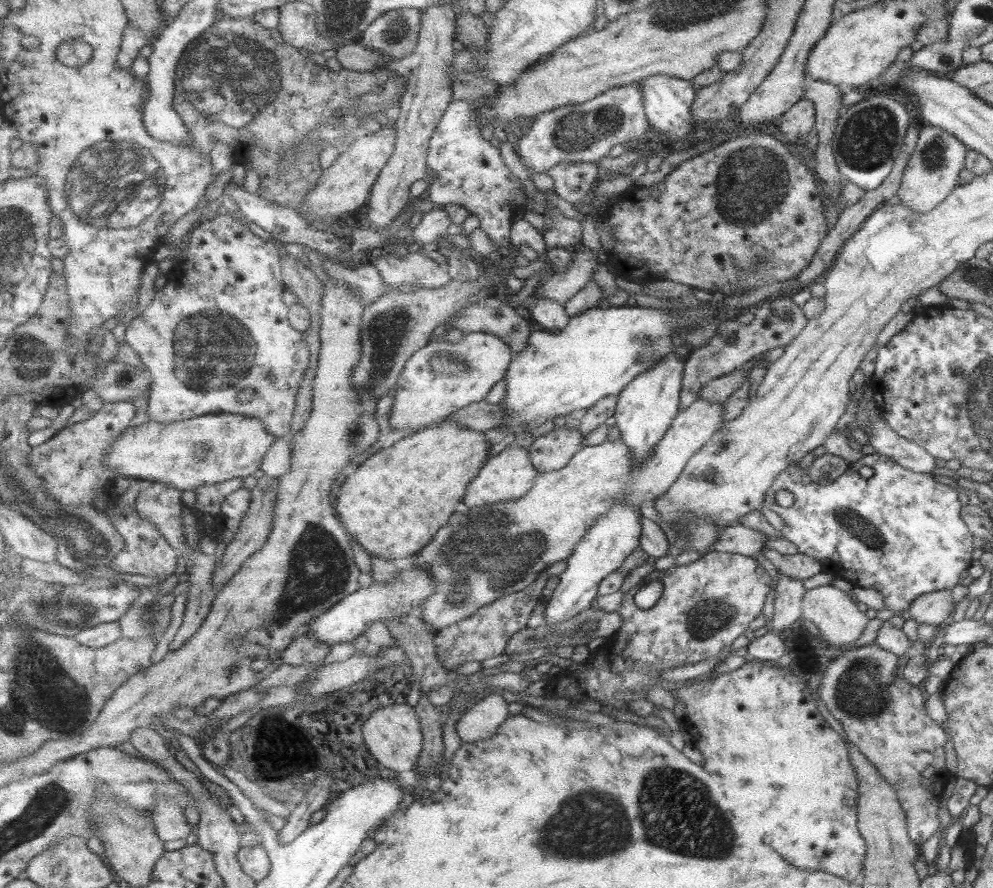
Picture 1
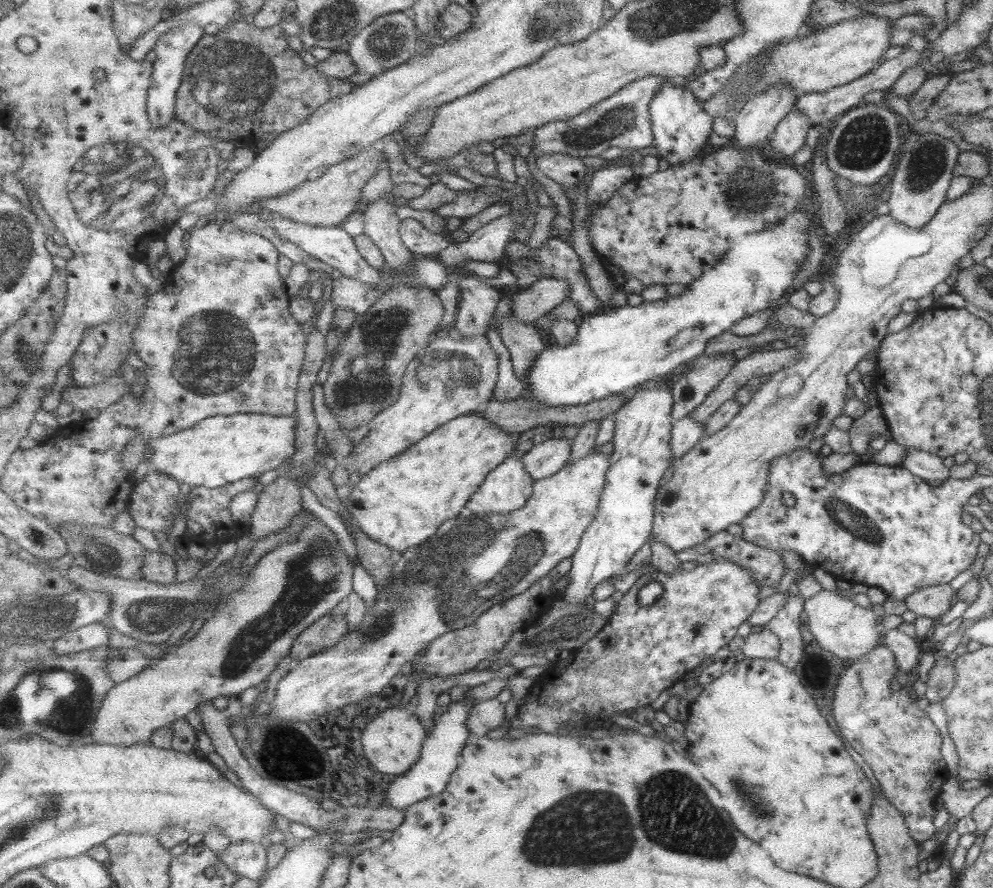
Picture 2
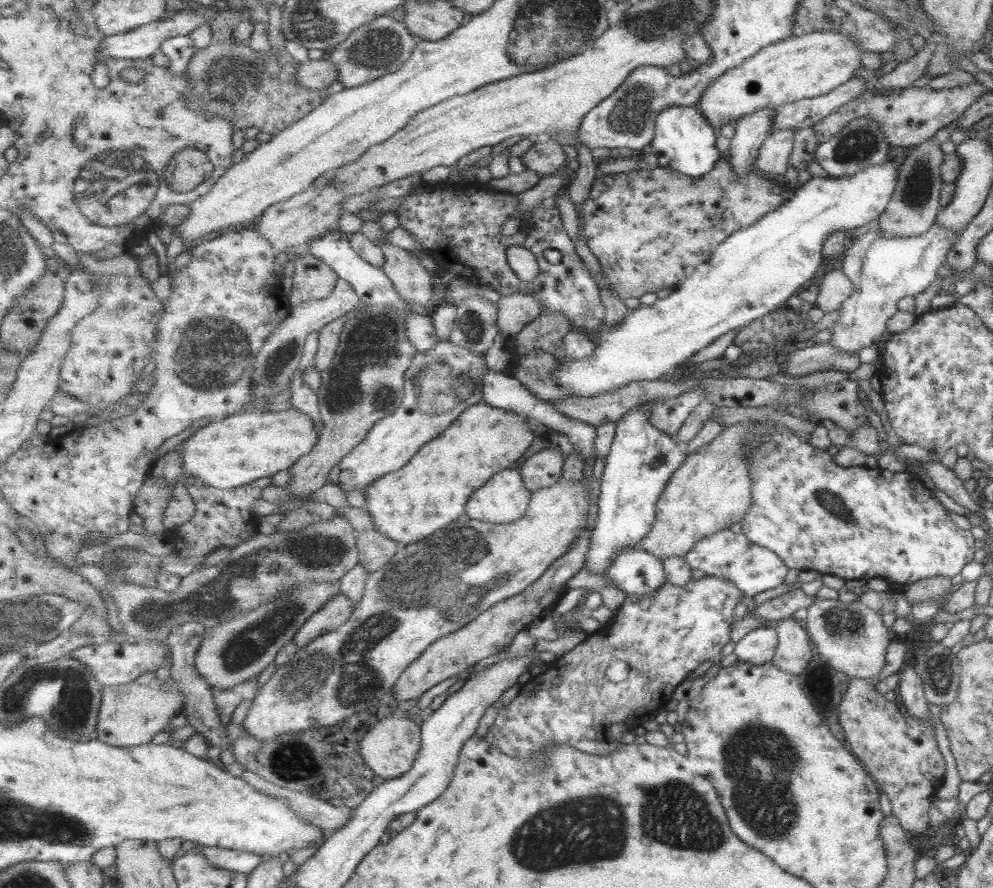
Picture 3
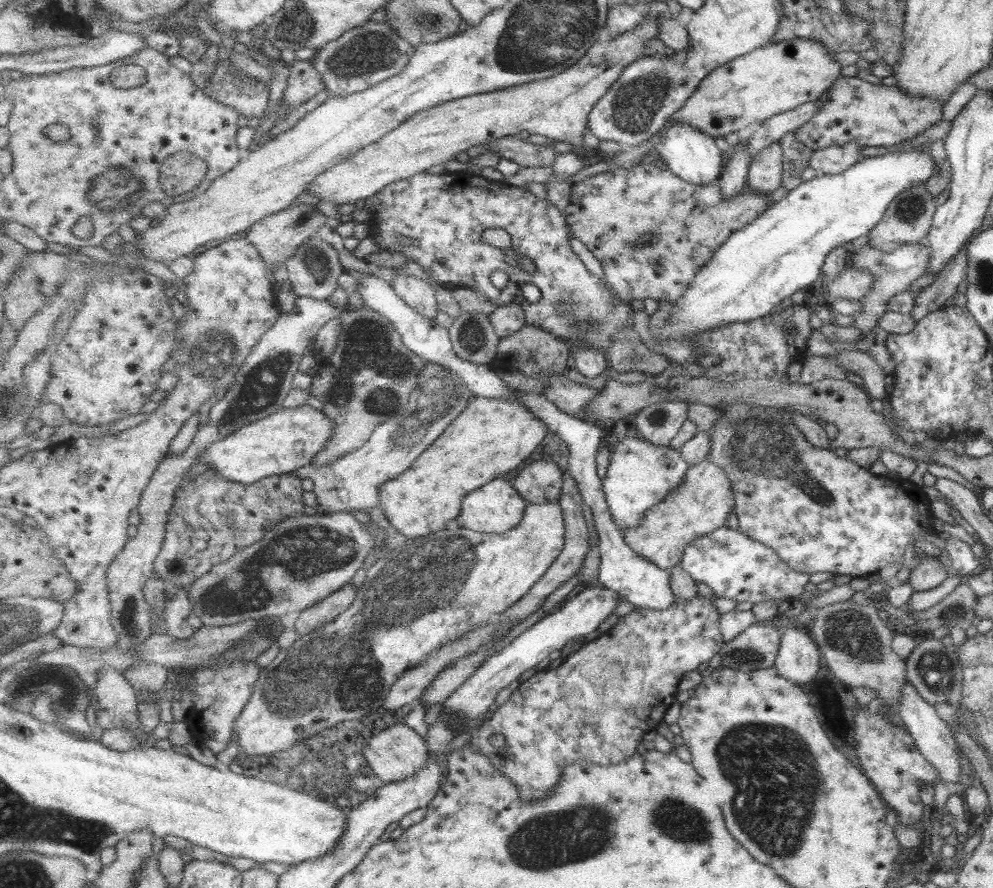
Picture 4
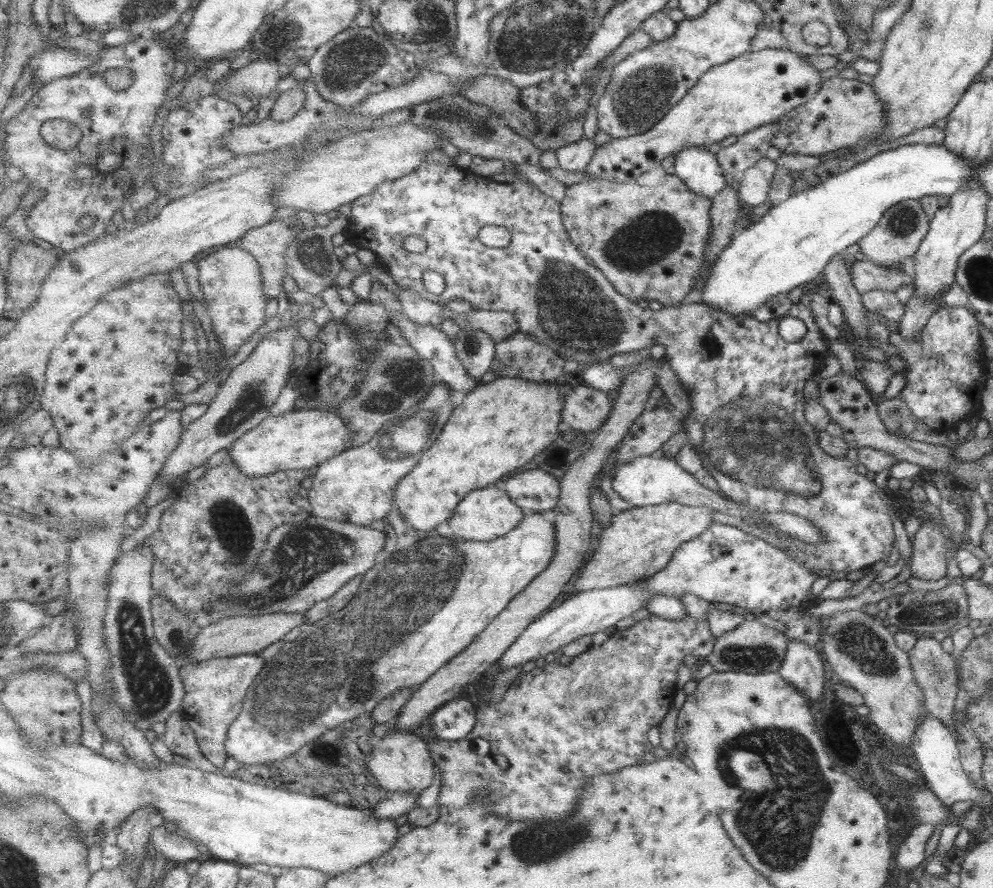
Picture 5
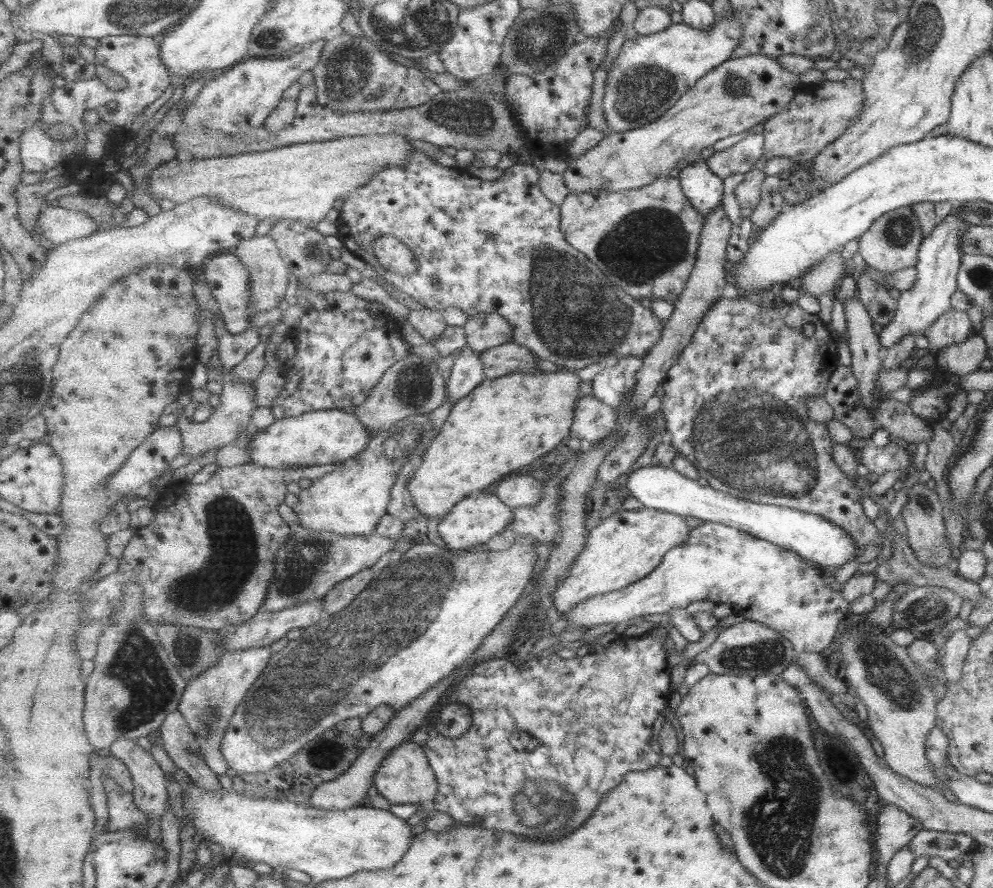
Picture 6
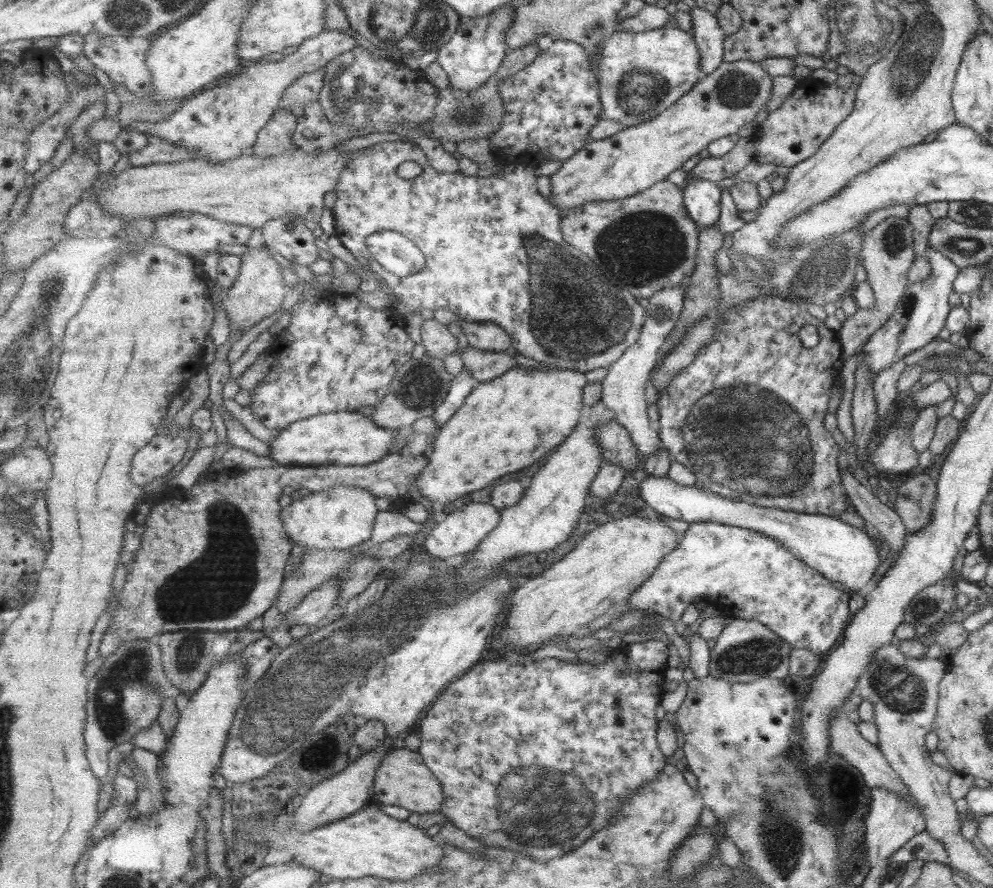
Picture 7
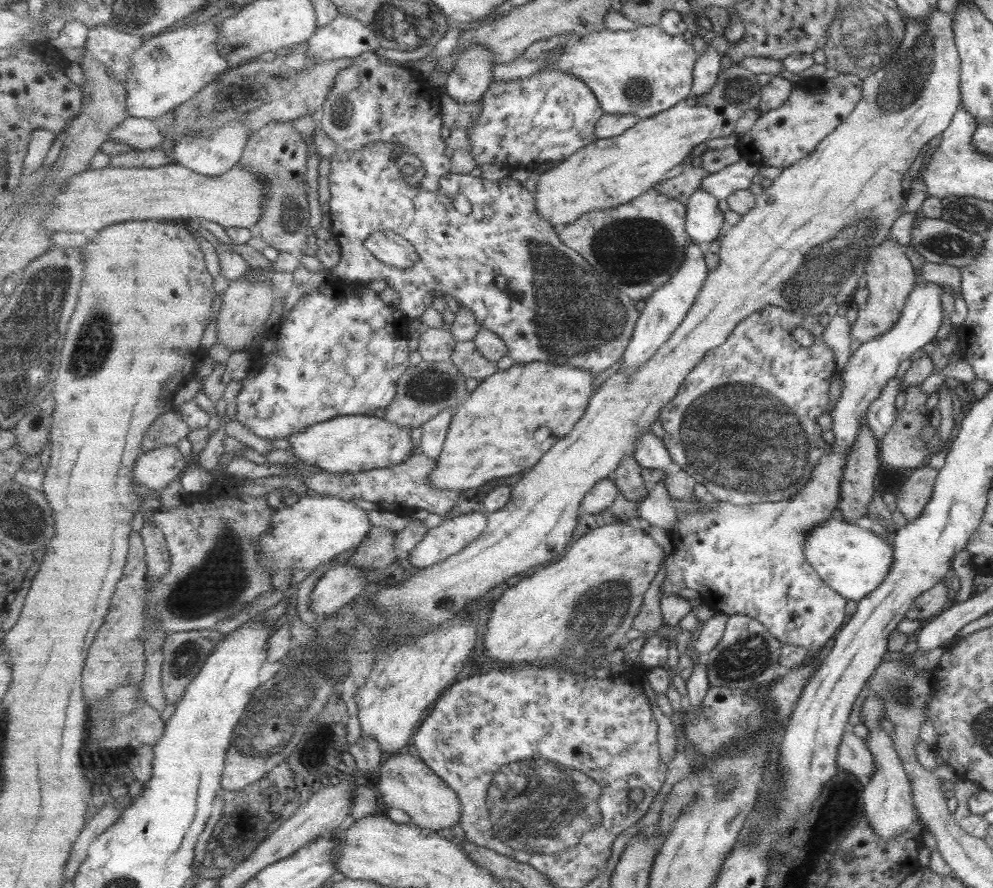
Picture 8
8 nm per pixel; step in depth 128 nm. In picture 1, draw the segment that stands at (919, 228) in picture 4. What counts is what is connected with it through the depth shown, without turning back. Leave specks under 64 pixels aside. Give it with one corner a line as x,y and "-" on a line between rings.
923,124
918,132
916,148
907,162
896,195
912,211
926,213
940,204
958,185
958,176
964,169
965,156
969,148
954,134
936,126

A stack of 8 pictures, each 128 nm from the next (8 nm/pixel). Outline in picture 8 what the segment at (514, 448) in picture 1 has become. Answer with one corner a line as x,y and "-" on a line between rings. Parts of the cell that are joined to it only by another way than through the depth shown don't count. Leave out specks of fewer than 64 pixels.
474,512
447,519
442,526
428,531
426,538
409,556
410,564
417,568
428,568
448,560
465,551
489,528
488,513

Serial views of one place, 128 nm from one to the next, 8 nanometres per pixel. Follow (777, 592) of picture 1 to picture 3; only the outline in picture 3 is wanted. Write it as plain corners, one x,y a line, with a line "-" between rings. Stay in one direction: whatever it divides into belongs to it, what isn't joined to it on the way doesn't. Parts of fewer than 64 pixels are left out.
793,615
782,618
773,629
778,644
772,663
784,672
799,676
813,655
813,645
807,630

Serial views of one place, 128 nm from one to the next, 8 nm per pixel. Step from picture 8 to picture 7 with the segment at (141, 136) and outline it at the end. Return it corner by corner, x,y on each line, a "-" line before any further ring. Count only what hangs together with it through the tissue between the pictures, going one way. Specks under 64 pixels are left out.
328,30
308,39
300,48
283,60
276,62
253,62
243,67
230,81
216,83
191,97
186,104
170,118
162,122
136,122
127,130
146,136
156,135
196,149
202,158
210,161
237,159
249,153
258,142
260,132
273,120
281,108
286,90
306,74
316,72
330,64
332,59
358,47
350,32

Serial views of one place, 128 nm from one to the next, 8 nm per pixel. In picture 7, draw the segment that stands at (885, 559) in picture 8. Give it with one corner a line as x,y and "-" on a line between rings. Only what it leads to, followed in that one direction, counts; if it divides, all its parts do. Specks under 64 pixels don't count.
647,477
641,483
643,500
658,513
673,519
694,522
718,522
738,528
750,528
772,540
778,540
788,552
825,576
841,582
847,590
863,593
872,585
880,560
878,546
866,532
854,528
832,516
815,515
803,511
789,511
778,507
763,507
748,501
729,499
710,489
686,486
670,477

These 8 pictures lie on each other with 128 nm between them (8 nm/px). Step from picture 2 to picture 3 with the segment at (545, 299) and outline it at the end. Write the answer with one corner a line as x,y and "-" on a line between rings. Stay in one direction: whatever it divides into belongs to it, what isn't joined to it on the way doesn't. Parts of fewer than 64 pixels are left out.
534,293
503,295
498,303
499,326
506,338
520,335
528,324
544,314
544,303

